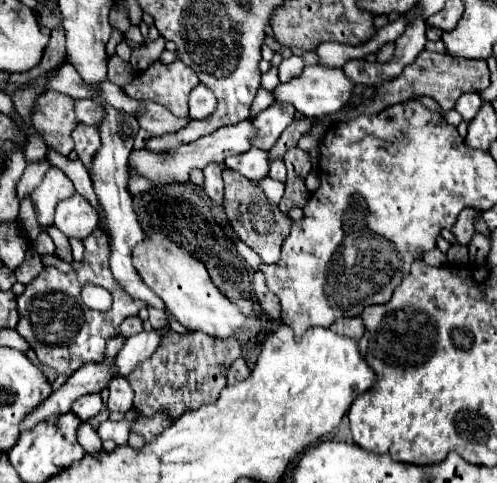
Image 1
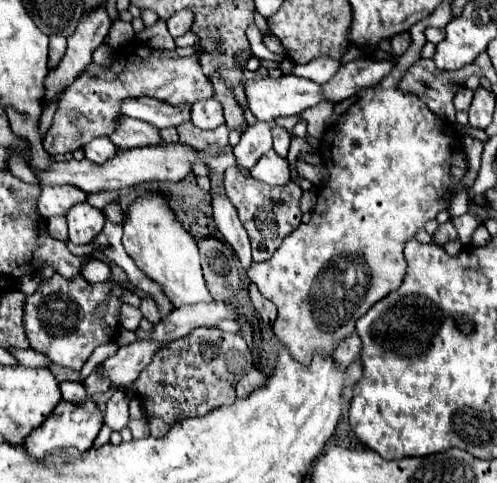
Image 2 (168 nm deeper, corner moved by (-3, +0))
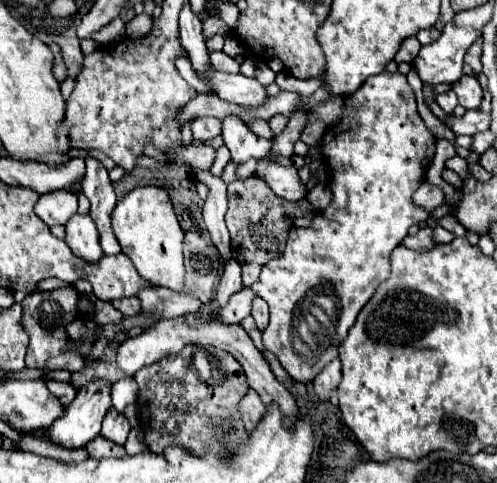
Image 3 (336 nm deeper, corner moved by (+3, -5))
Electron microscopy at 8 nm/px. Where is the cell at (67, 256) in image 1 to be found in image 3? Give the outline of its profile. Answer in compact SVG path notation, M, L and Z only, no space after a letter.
M89 157L85 163L87 163L87 171L85 171L85 179L81 185L83 185L83 193L91 201L89 215L93 217L93 221L97 225L103 253L105 255L117 255L117 253L121 253L121 247L119 247L115 233L111 229L111 213L113 213L117 199L113 193L109 173L93 157Z

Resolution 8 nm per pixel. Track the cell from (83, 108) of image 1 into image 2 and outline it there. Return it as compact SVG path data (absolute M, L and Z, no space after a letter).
M119 116L115 120L115 130L111 132L109 138L117 148L135 148L135 146L163 142L159 138L159 130L155 126L129 118L129 116Z

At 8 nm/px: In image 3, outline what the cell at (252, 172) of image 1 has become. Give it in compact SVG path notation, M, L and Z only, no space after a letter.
M279 157L271 163L259 163L257 171L277 197L283 197L287 201L301 201L307 197L307 185L299 179L291 159Z

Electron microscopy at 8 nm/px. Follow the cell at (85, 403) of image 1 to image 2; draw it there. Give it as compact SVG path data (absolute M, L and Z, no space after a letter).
M61 382L61 392L63 392L63 400L73 402L73 404L85 402L89 398L81 382Z

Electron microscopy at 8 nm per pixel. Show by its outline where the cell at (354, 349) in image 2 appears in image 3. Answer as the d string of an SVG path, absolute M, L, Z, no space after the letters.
M335 359L313 379L313 391L315 391L317 399L329 401L331 391L339 385L339 381L341 381L341 361Z

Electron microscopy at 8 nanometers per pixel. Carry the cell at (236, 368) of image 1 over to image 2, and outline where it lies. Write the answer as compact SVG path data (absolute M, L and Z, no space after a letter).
M251 368L251 370L237 382L235 390L237 390L237 396L243 398L243 396L247 396L249 392L253 392L255 388L259 388L259 386L263 386L263 384L265 384L265 374L263 374L261 370L257 370L257 368Z

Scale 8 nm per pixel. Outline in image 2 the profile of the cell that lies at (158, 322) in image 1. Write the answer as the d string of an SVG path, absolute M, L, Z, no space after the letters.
M143 298L143 302L141 302L141 308L139 308L141 312L143 312L143 316L155 326L155 324L159 324L159 308L157 308L157 304L151 300L151 298Z

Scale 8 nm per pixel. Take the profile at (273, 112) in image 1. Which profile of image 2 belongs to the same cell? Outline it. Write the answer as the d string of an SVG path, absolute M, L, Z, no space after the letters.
M261 120L255 122L253 126L249 126L239 144L233 148L233 154L237 158L237 164L241 164L243 168L251 168L265 152L271 150L273 144L273 134L271 134L271 126L263 124Z

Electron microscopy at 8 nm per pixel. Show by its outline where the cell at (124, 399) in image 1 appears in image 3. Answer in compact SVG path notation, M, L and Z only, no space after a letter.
M109 409L109 413L105 415L103 419L103 429L101 429L101 435L107 437L109 441L113 443L119 443L119 445L125 445L127 441L127 435L129 435L131 427L129 427L129 421L123 413L119 413L117 409Z

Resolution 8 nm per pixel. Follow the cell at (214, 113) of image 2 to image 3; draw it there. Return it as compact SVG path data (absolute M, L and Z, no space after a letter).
M197 117L191 123L191 131L193 131L193 137L197 141L213 139L213 137L221 135L221 119L217 119L217 117Z

